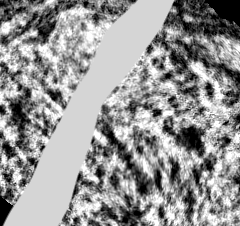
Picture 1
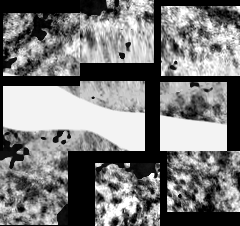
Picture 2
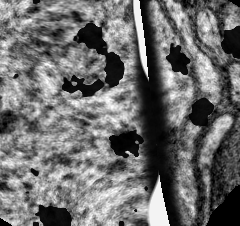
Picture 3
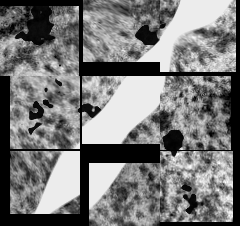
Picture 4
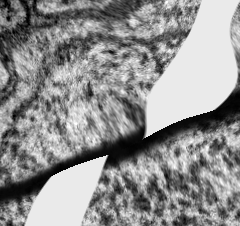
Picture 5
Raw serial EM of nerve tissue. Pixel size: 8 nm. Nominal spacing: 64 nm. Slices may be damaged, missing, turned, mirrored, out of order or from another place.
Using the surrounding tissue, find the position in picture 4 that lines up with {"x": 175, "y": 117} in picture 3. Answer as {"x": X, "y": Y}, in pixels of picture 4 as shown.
{"x": 61, "y": 46}

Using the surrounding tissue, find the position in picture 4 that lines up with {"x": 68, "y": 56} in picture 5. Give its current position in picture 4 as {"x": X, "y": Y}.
{"x": 65, "y": 46}

